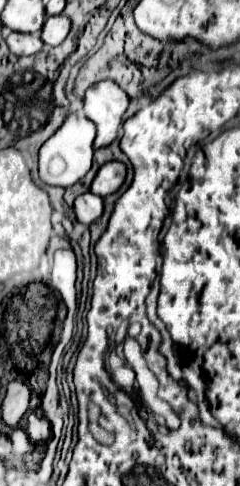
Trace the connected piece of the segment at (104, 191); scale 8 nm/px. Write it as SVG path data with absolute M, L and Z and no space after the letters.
M109 161L109 163L101 165L93 183L91 183L91 193L99 195L99 197L115 193L123 185L125 173L127 173L125 165L119 161Z

